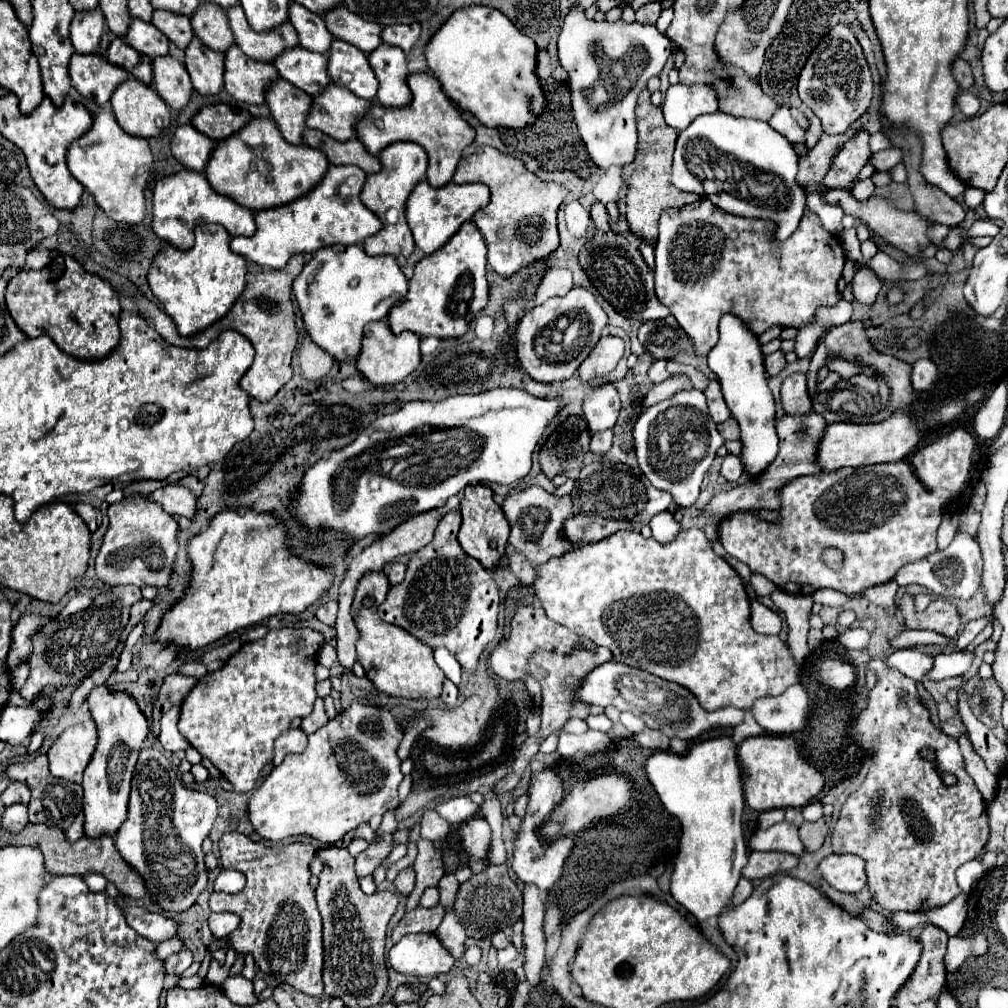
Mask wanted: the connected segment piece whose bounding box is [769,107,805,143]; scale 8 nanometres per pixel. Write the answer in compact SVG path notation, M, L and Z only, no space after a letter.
M777 107L775 117L769 119L769 125L791 143L805 143L805 131L795 123L787 107Z

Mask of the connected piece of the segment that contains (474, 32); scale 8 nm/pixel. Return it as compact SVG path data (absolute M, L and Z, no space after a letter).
M471 5L453 11L447 23L443 23L443 27L439 27L439 31L431 37L431 43L427 43L427 51L423 53L427 55L427 65L439 79L441 89L461 109L471 111L487 127L509 127L509 129L527 127L529 123L535 123L535 119L545 107L541 83L533 73L537 63L537 45L497 9L485 5Z

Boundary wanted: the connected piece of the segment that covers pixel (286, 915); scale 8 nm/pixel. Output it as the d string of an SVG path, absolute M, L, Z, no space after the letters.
M231 831L225 833L219 841L219 861L223 861L223 869L239 869L247 877L247 885L241 893L211 893L209 909L211 911L229 911L241 917L239 927L227 935L227 941L233 949L245 949L255 957L255 963L261 971L269 973L273 979L281 979L287 985L303 991L305 995L323 995L323 939L321 939L321 915L315 901L315 891L309 885L309 861L315 855L311 843L291 843L281 847L267 847L263 843L255 843L249 837Z

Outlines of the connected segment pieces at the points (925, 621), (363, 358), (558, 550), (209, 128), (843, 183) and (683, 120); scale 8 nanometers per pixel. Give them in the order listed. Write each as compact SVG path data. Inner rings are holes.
M909 595L903 597L903 605L901 611L907 617L907 627L909 629L929 629L929 631L937 631L945 637L955 637L959 631L959 623L961 623L961 615L957 611L957 607L951 601L945 599L935 599L929 603L929 607L923 613L915 613L913 611L913 599Z
M385 321L369 323L365 327L365 337L363 337L363 347L361 347L359 359L357 359L357 369L373 385L387 385L387 383L403 381L419 365L419 361L421 361L419 335L415 335L411 331L403 331L399 335L395 335L395 333L391 333L391 329Z
M527 487L519 493L513 493L509 497L505 497L503 501L503 513L511 525L511 535L509 535L509 543L519 549L531 563L533 567L537 567L539 563L549 561L551 557L559 557L565 555L567 551L573 549L573 545L561 535L561 527L563 521L573 517L571 511L571 495L563 495L563 497L555 497L551 493L547 493L541 487Z
M213 103L199 109L199 113L191 119L191 125L211 139L225 139L237 133L243 125L251 121L247 109L231 107L227 103Z
M863 129L855 139L849 139L837 153L823 179L823 187L827 189L845 189L857 177L861 167L869 161L869 133Z
M671 85L663 103L665 121L677 131L683 131L699 115L717 109L719 101L711 85Z

